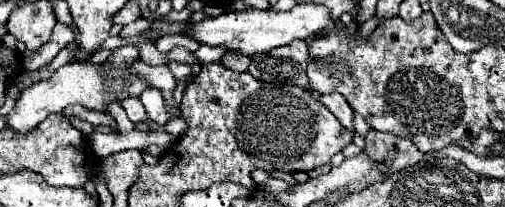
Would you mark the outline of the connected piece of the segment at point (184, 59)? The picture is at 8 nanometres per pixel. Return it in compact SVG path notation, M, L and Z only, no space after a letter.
M175 47L175 49L171 49L171 51L167 53L167 65L173 63L173 61L177 61L177 63L187 63L187 65L197 65L197 63L199 63L197 57L195 57L193 53L189 53L185 47Z

